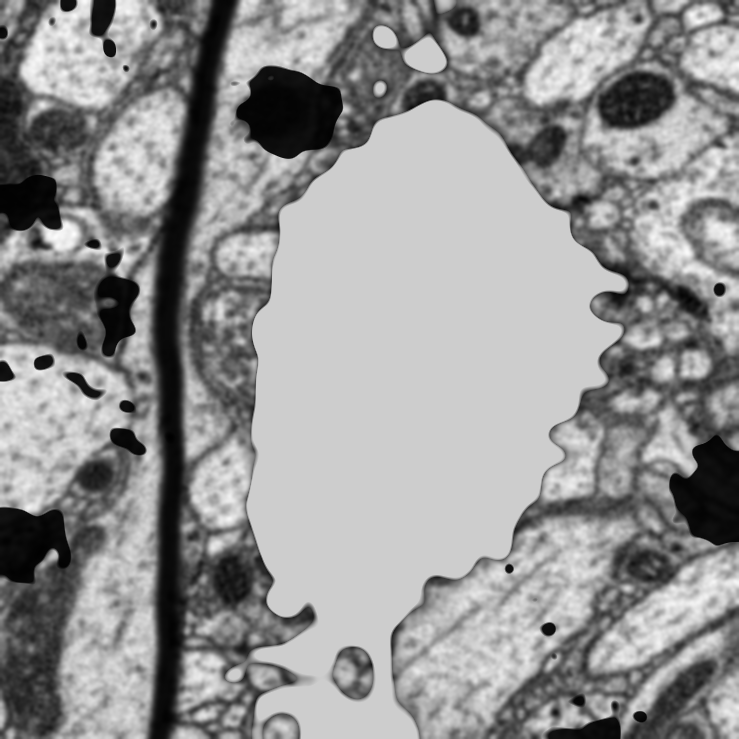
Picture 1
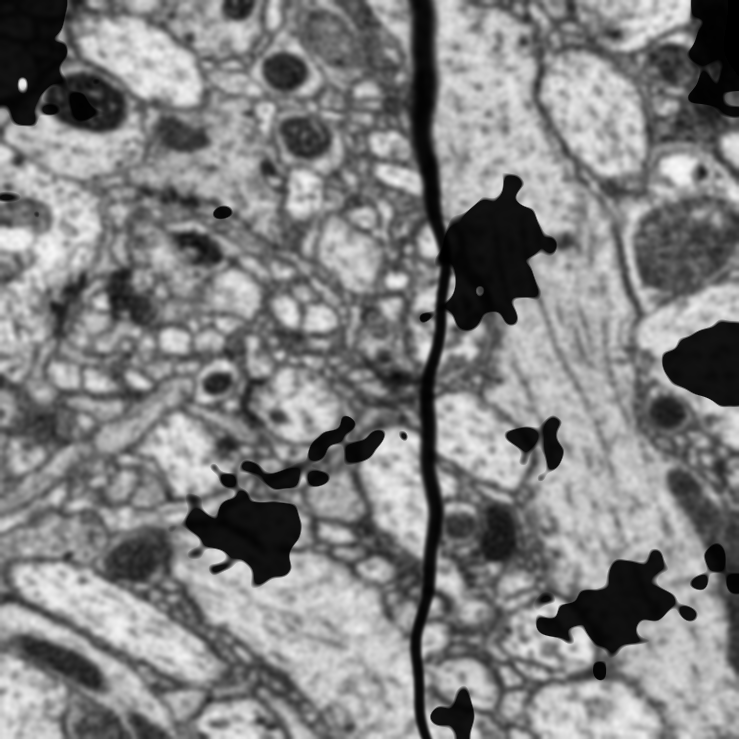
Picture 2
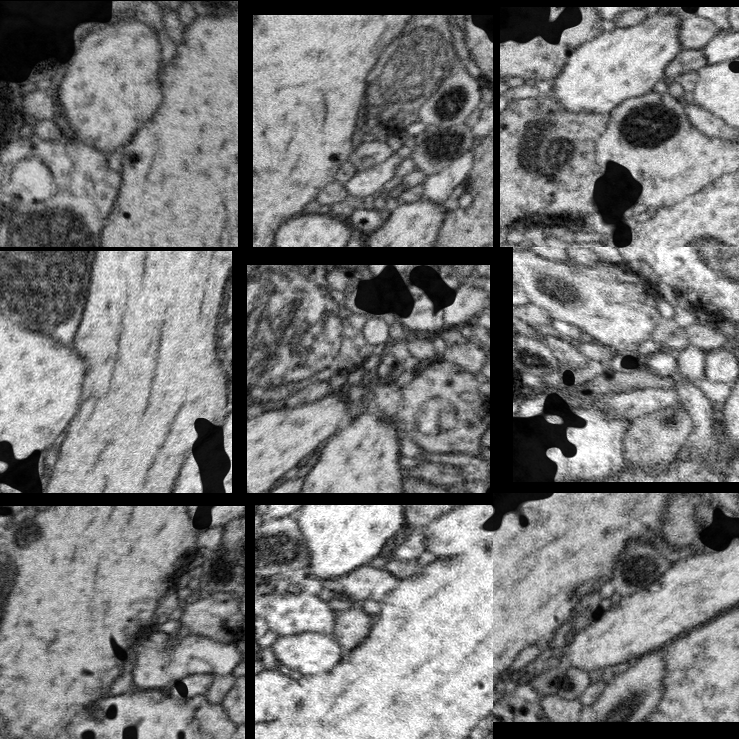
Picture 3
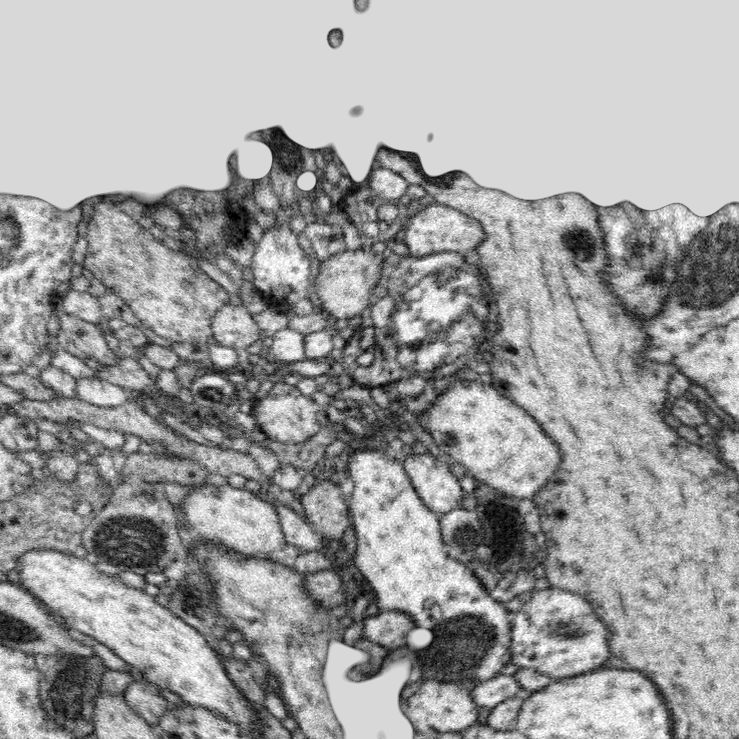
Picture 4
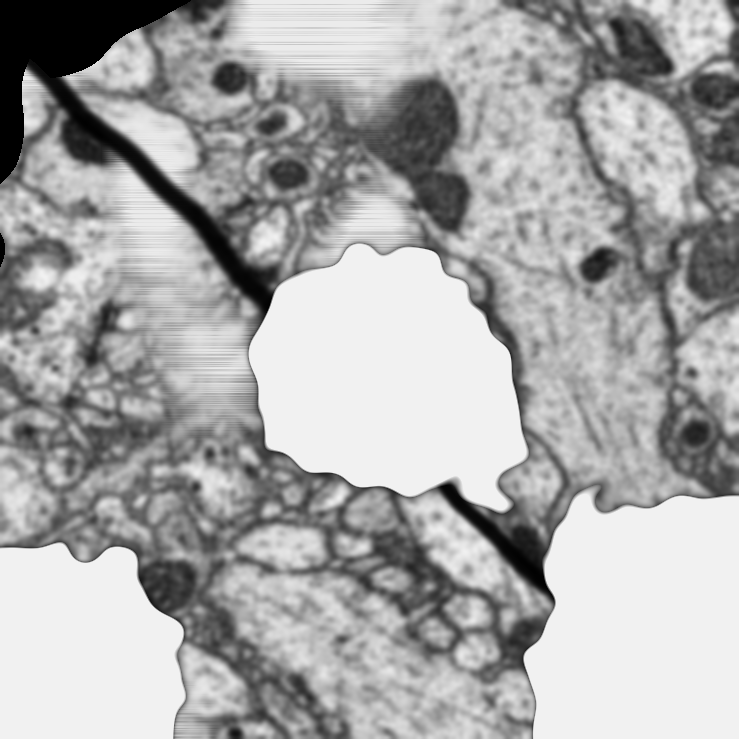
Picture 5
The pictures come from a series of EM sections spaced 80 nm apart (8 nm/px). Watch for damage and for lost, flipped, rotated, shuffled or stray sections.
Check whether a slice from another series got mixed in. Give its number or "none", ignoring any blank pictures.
none

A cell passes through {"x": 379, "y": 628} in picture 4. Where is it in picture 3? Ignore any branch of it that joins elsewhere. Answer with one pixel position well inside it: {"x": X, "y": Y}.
{"x": 287, "y": 615}

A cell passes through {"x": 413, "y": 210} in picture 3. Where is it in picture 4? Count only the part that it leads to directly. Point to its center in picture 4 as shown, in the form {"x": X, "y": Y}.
{"x": 348, "y": 283}

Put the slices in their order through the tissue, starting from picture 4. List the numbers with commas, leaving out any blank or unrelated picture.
4, 5, 2, 1, 3

